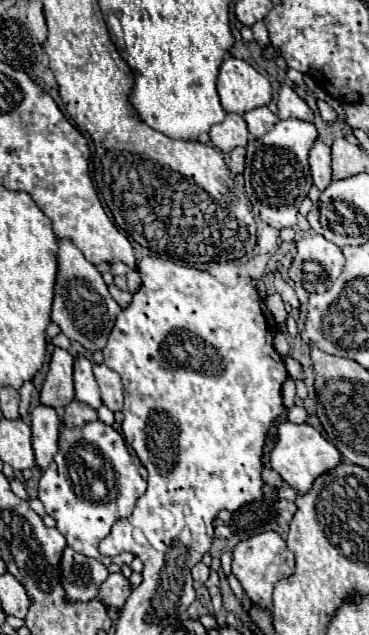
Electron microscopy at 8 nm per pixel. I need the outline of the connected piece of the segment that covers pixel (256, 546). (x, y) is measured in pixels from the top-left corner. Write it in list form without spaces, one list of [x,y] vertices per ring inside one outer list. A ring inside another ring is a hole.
[[[266,531],[266,533],[254,535],[250,539],[244,539],[232,551],[234,577],[240,581],[242,589],[250,597],[250,601],[264,611],[272,609],[274,583],[282,581],[284,577],[290,577],[292,569],[294,569],[294,557],[290,553],[290,549],[286,547],[286,541],[276,531]]]

